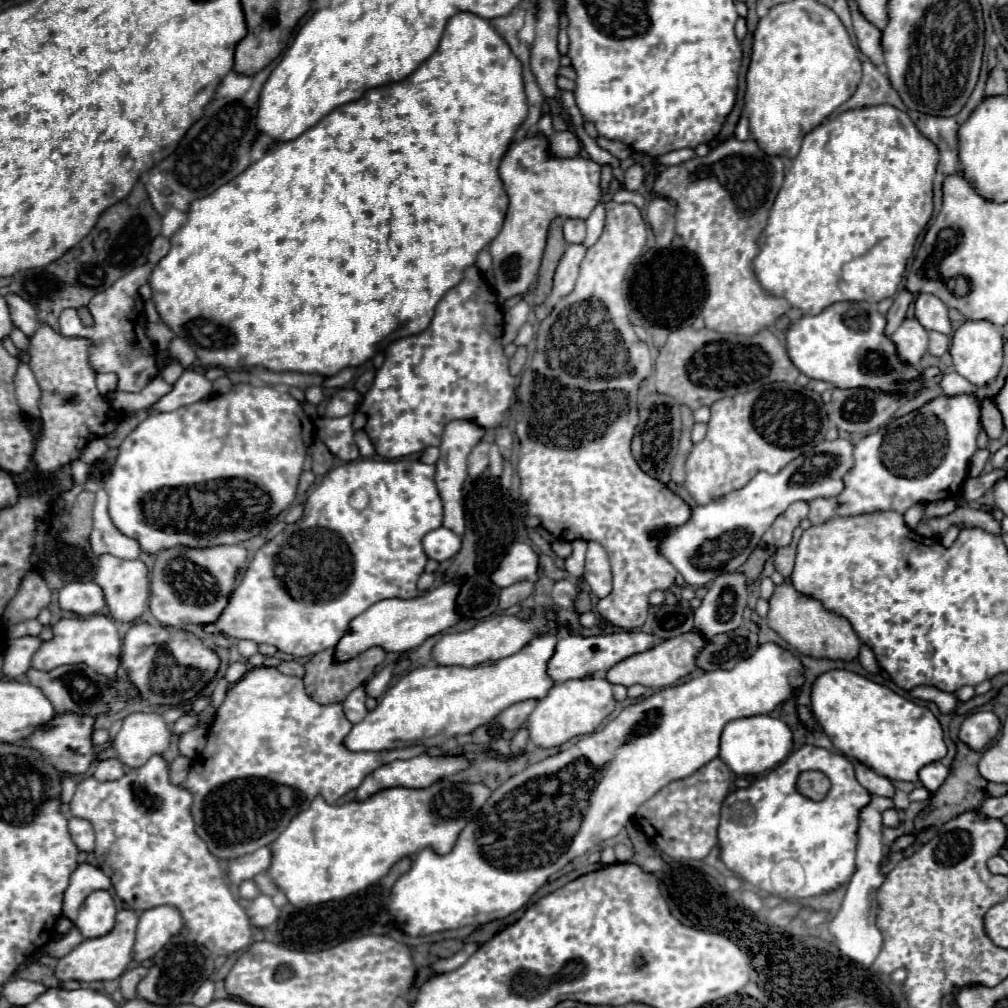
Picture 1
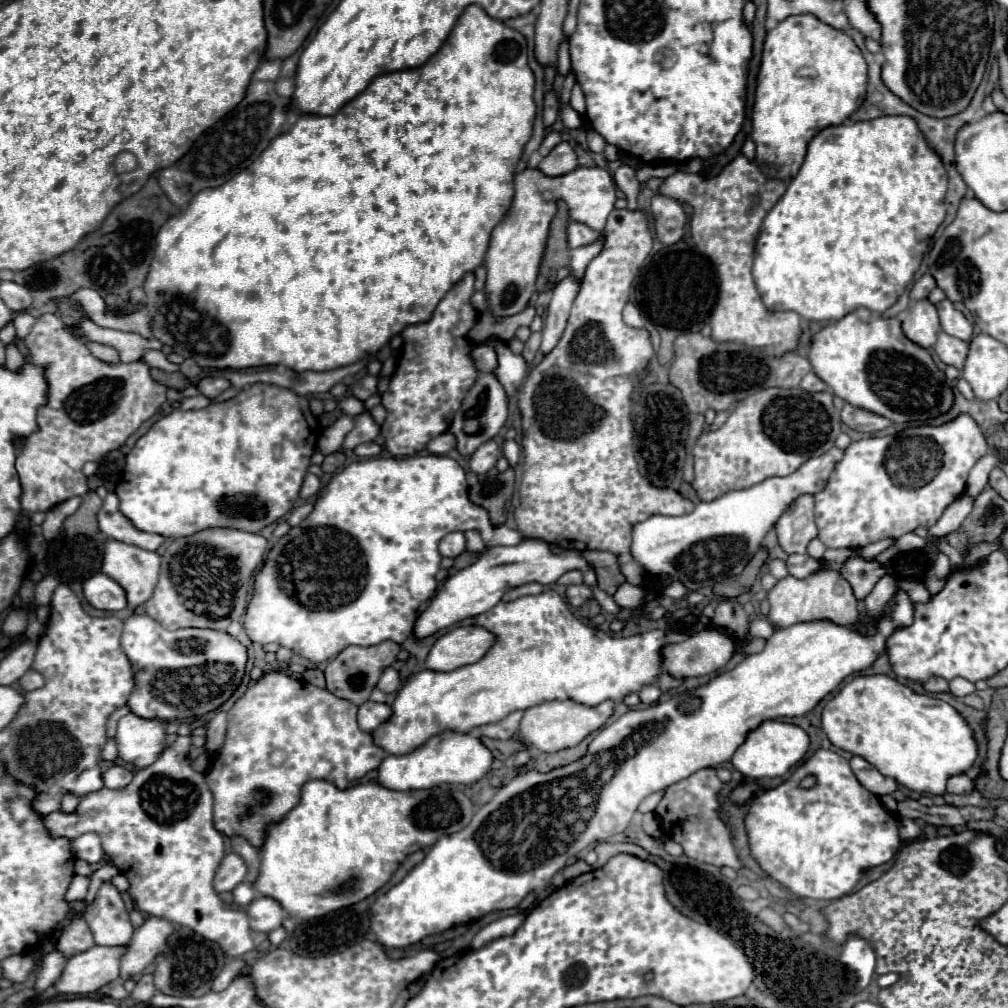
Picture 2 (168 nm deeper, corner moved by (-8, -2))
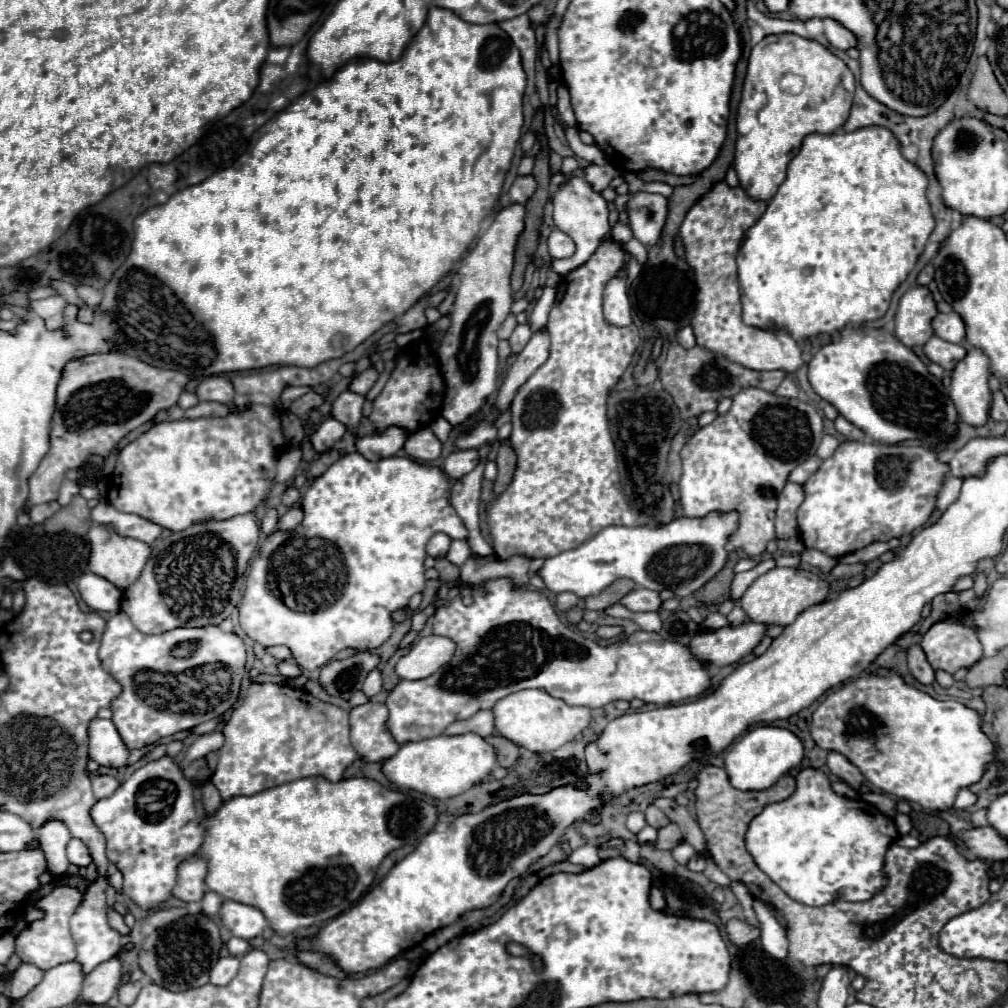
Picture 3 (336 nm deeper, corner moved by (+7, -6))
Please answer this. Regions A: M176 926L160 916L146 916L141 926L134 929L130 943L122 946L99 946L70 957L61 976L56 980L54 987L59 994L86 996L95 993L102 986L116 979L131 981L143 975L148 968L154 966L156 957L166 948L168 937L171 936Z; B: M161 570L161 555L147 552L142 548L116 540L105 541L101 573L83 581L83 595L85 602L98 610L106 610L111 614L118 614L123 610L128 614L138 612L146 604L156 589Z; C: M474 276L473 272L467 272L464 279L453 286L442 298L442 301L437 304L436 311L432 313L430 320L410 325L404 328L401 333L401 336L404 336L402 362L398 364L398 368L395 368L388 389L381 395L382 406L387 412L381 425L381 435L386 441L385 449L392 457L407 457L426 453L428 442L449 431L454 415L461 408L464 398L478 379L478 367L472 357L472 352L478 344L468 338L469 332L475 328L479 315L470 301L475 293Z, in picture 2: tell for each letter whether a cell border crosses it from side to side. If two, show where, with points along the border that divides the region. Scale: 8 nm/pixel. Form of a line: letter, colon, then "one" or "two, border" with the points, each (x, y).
A: two, border (127, 945), (119, 960), (120, 978)
B: two, border (101, 573), (103, 572), (111, 577), (123, 589), (126, 610)
C: one

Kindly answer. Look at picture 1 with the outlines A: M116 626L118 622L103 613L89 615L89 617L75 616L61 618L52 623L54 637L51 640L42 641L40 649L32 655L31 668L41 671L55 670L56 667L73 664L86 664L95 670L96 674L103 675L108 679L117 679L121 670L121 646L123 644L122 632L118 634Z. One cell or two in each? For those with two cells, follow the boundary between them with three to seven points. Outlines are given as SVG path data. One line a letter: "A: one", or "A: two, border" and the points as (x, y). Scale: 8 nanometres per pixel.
A: one

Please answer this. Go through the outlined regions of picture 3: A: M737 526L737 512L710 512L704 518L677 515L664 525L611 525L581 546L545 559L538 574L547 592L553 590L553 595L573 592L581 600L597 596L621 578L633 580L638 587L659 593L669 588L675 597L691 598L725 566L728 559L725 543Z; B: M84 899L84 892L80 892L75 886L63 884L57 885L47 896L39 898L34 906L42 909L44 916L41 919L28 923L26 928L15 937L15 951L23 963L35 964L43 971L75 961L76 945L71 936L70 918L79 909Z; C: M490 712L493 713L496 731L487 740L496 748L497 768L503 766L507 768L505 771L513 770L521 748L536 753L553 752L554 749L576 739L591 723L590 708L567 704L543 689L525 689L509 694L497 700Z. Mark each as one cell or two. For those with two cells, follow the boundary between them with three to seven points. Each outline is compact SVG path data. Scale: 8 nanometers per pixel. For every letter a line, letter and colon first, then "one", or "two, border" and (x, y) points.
A: one
B: one
C: two, border (495, 734), (504, 735), (514, 741), (520, 748)

